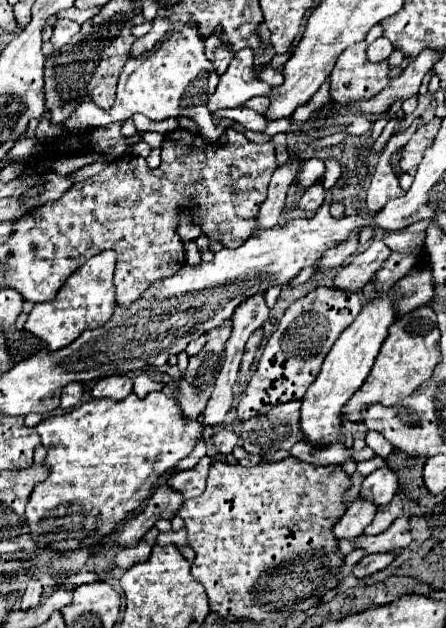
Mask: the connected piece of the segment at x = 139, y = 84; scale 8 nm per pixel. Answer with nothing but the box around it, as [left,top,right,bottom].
[107,25,225,143]

